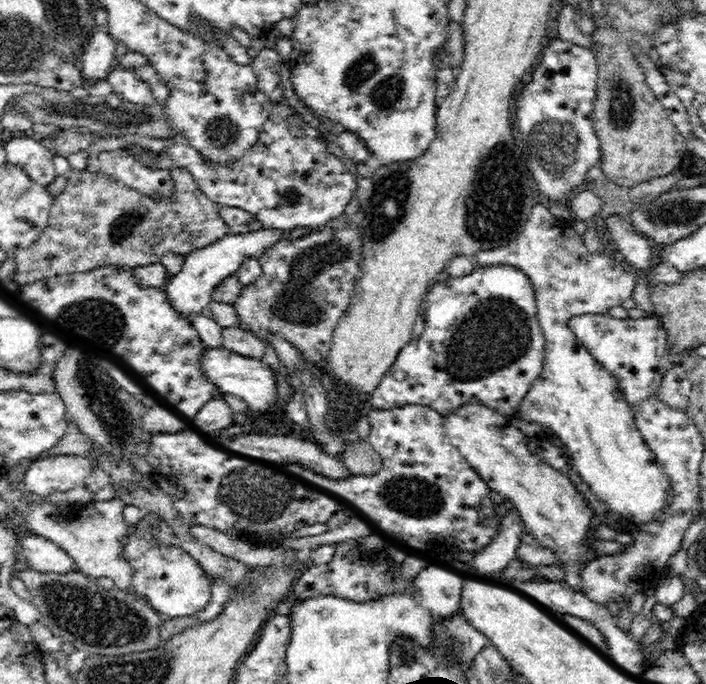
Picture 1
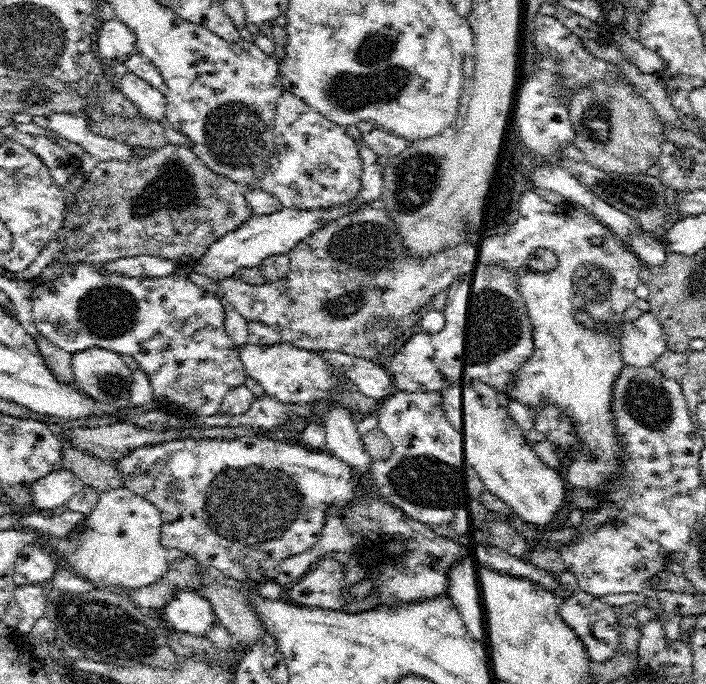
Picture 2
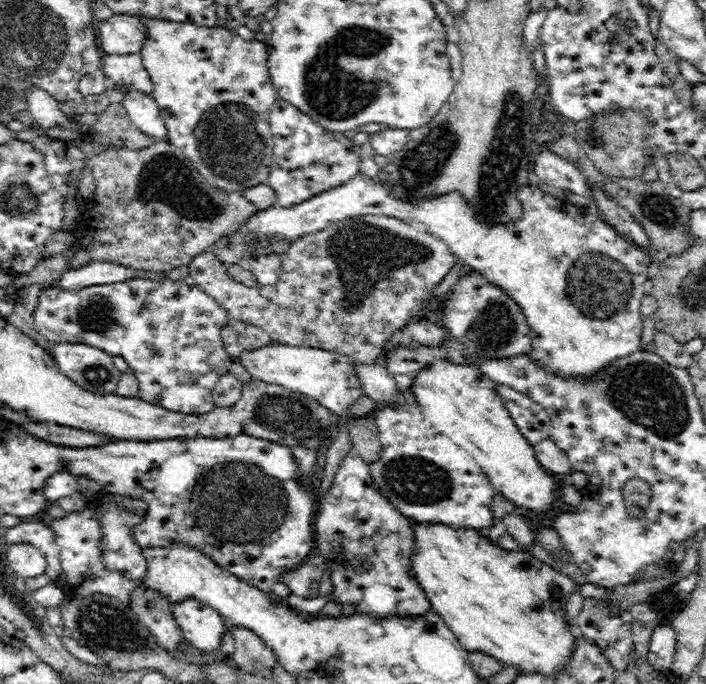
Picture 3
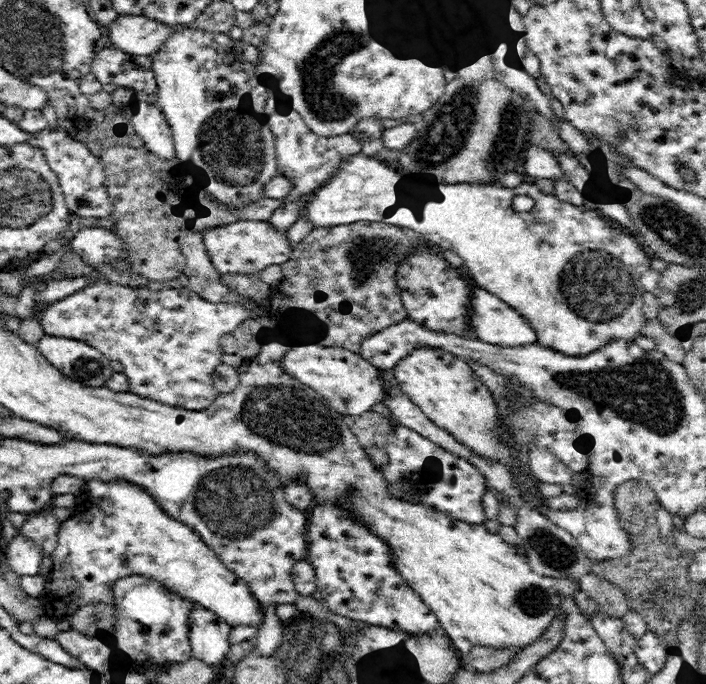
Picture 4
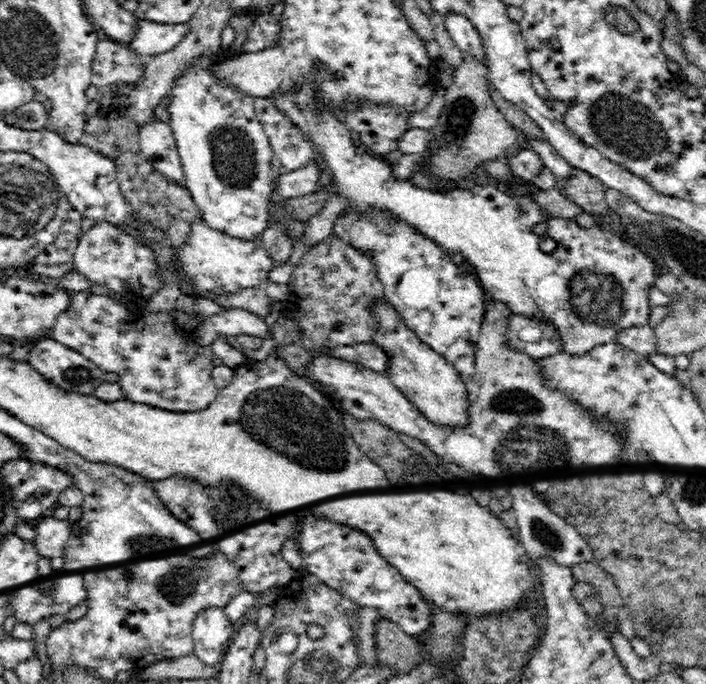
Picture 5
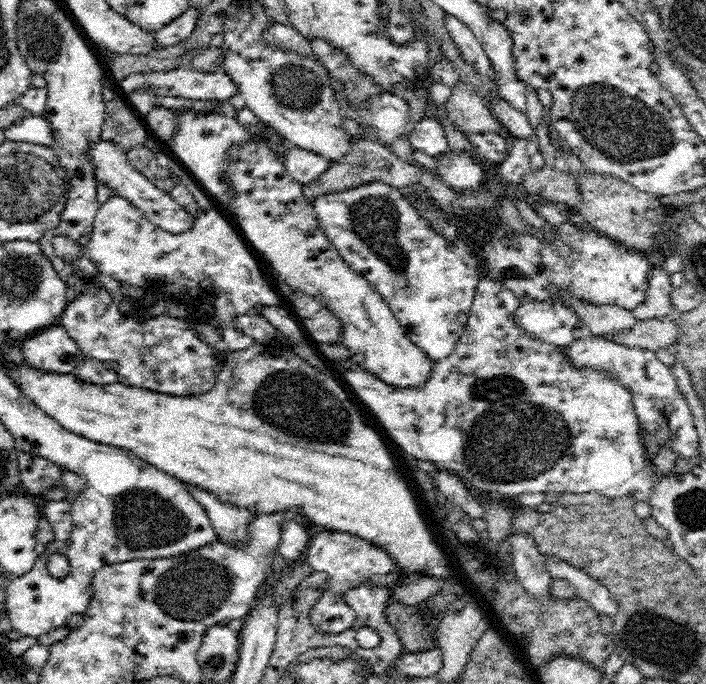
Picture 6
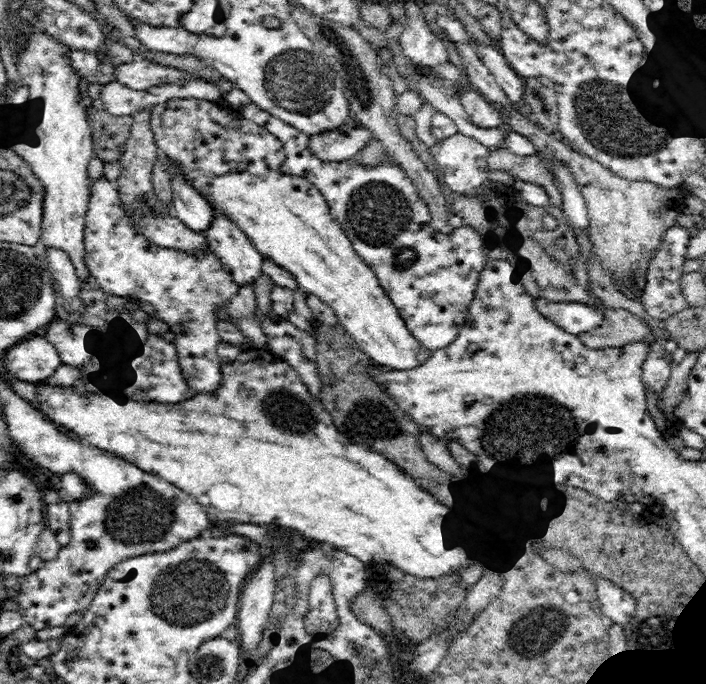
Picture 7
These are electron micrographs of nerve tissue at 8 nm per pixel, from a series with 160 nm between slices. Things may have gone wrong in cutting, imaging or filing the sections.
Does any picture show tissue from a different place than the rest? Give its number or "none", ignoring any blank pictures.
none

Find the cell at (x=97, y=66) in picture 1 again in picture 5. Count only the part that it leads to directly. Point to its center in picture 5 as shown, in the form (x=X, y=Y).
(x=150, y=39)

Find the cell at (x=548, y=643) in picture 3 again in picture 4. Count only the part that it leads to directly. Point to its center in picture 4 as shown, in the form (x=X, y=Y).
(x=484, y=593)

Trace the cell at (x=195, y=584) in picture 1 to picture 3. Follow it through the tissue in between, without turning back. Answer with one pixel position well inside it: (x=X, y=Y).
(x=203, y=629)

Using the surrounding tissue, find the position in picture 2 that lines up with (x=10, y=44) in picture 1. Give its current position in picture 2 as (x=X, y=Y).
(x=18, y=36)

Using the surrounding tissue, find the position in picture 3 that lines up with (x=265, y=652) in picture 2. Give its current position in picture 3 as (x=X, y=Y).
(x=261, y=652)

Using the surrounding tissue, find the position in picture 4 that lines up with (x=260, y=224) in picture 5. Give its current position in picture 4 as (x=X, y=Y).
(x=259, y=215)

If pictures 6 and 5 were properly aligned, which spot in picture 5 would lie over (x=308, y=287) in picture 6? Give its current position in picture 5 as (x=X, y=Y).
(x=321, y=288)

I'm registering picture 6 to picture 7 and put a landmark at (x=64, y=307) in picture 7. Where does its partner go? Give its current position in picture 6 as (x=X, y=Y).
(x=72, y=301)

